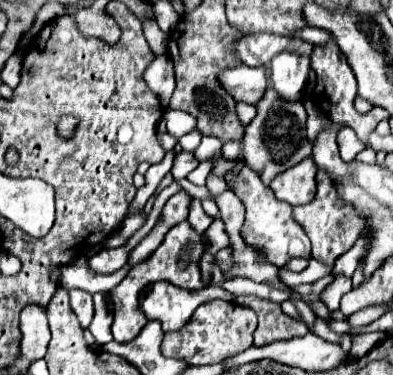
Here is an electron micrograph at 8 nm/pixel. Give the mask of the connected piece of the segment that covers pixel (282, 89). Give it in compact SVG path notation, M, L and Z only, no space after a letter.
M280 53L270 63L270 81L280 97L286 101L300 101L304 85L308 81L310 71L310 57L298 53Z

